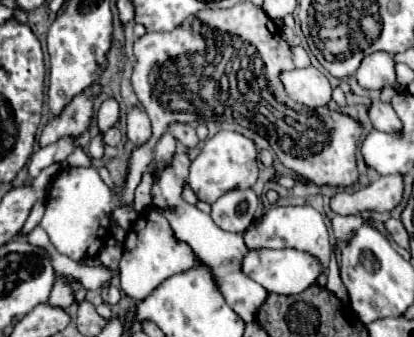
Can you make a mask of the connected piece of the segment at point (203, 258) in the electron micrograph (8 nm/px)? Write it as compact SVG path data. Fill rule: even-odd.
M177 153L173 157L173 161L163 169L159 179L155 179L155 183L153 183L153 191L151 191L153 203L151 205L157 207L157 211L167 217L167 221L173 225L175 237L189 243L189 247L195 251L197 259L211 267L213 277L219 283L219 289L221 289L227 305L243 321L253 321L257 309L263 305L263 301L269 293L259 283L255 283L251 277L245 277L245 273L241 273L241 257L243 257L243 253L247 253L243 235L225 233L223 229L217 229L217 225L213 225L211 217L207 213L199 211L195 205L189 205L181 199L181 189L189 175L189 163L191 161L189 161L187 153Z

